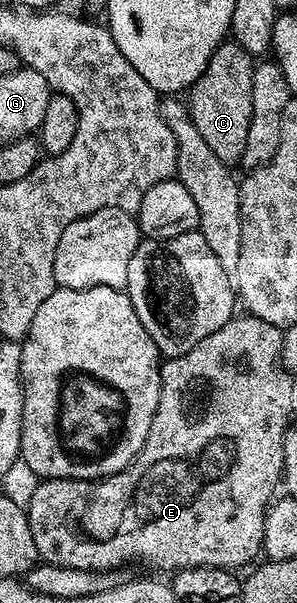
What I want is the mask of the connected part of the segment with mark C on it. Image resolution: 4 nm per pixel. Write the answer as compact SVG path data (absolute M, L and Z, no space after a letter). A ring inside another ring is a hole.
M224 40L217 47L211 57L211 63L201 72L197 81L189 87L191 102L189 101L189 113L197 132L201 132L201 140L213 148L217 160L228 164L235 164L240 161L245 152L245 140L249 137L249 120L253 116L253 56L243 46L237 45L233 40Z

